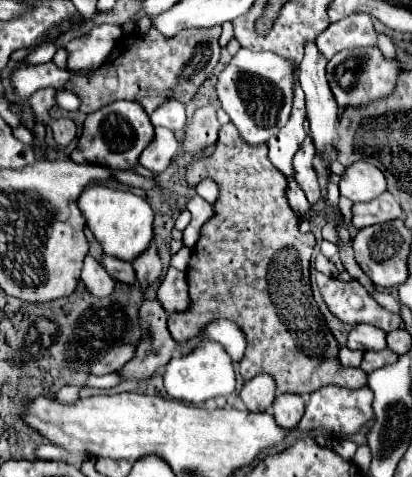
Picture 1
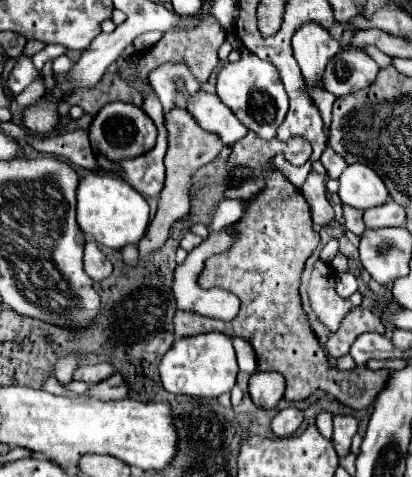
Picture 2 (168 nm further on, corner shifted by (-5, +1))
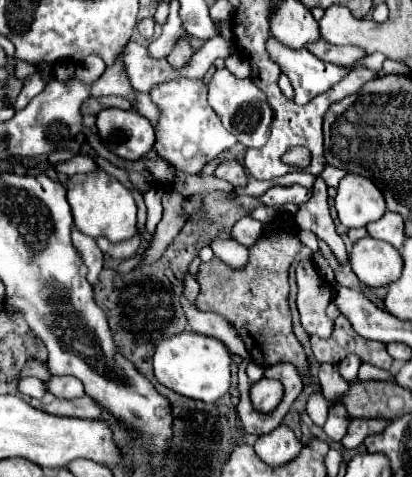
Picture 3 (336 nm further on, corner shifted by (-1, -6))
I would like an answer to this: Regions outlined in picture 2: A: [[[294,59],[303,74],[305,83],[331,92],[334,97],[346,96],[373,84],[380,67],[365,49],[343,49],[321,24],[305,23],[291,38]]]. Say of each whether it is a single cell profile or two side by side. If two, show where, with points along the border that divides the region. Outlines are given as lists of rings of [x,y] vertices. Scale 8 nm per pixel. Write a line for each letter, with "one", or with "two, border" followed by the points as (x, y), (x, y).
A: two, border (341, 47), (325, 65), (324, 71), (320, 76), (321, 86)

